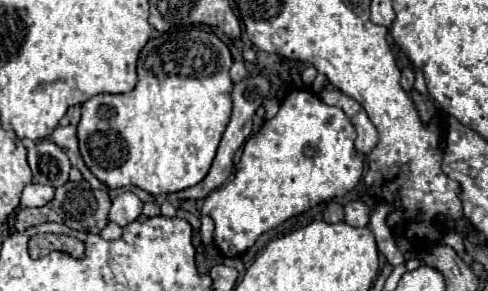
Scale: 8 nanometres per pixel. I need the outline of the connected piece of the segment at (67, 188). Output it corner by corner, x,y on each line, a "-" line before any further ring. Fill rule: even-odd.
78,181
78,183
64,183
62,187
56,189
56,197
46,203
44,207
38,209
20,209
16,215
16,231
26,231
32,225
42,225
48,221
64,223
76,231
86,231
86,233
100,233
104,225
108,223
108,209
110,209
110,197
106,191
94,191
88,181

